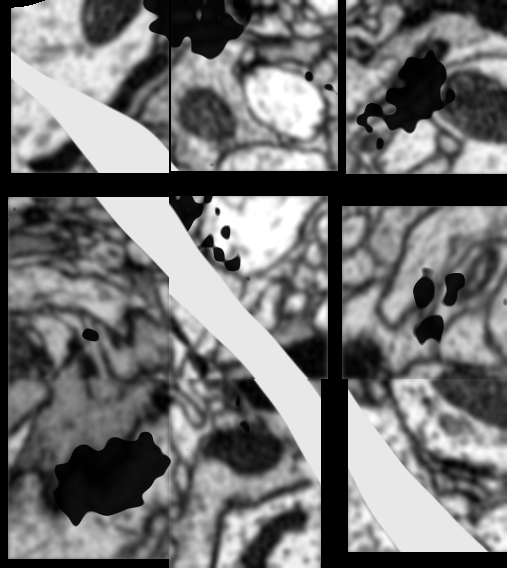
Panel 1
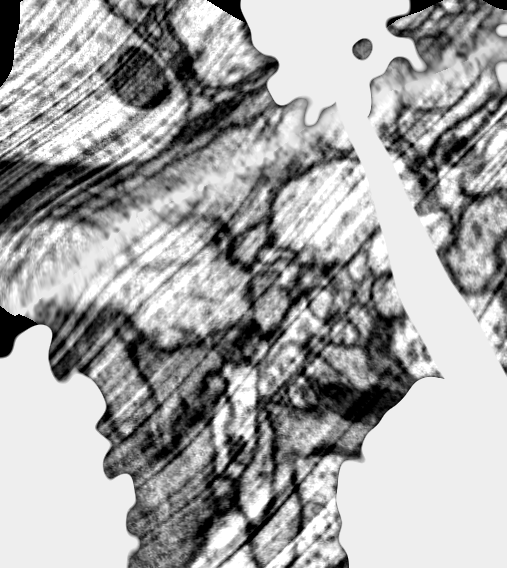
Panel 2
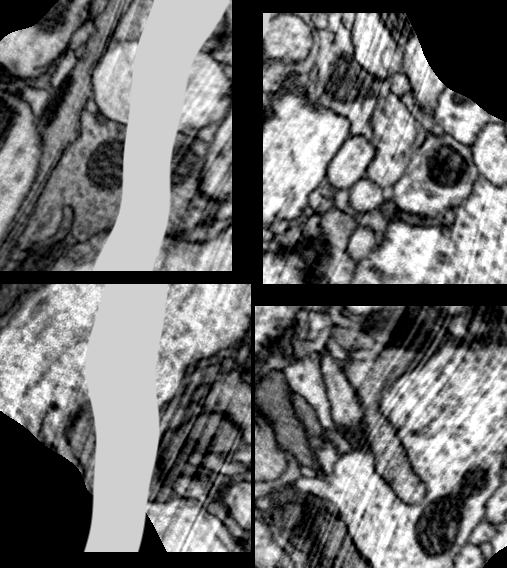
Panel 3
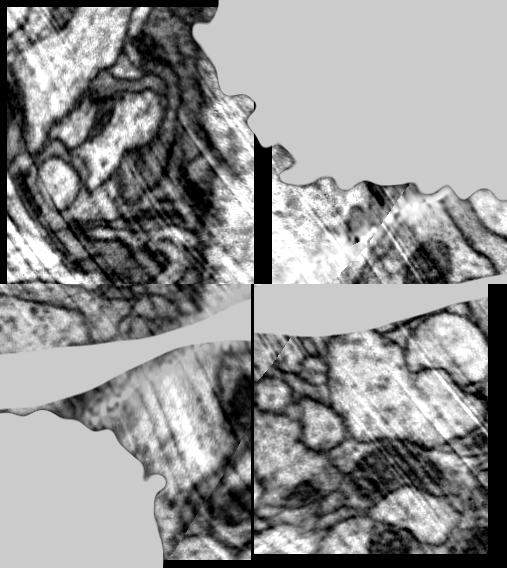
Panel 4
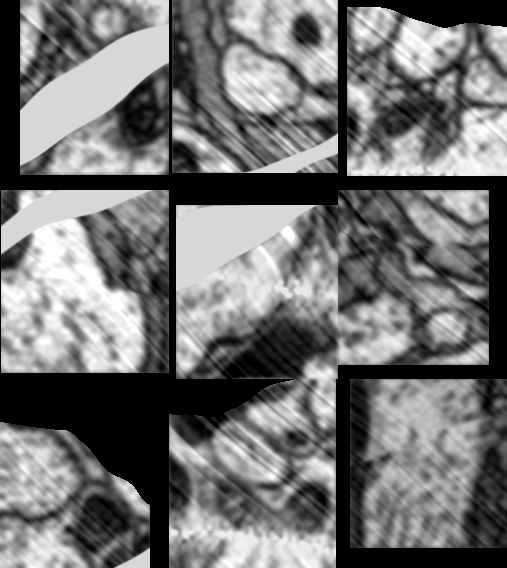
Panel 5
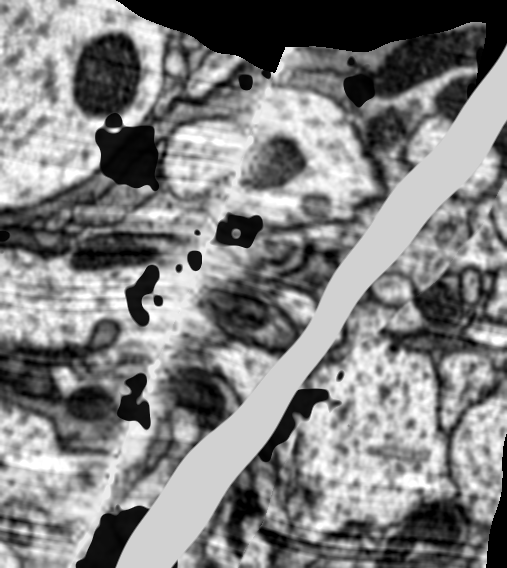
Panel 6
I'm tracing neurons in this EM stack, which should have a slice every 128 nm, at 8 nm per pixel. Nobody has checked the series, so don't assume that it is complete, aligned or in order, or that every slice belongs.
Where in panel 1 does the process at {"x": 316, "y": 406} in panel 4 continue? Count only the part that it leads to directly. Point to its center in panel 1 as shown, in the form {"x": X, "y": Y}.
{"x": 347, "y": 234}

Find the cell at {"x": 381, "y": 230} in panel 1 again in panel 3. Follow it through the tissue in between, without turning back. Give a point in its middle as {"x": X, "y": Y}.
{"x": 396, "y": 131}

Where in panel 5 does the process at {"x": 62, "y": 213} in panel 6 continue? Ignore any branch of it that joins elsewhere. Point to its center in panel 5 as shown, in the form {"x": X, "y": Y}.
{"x": 139, "y": 266}

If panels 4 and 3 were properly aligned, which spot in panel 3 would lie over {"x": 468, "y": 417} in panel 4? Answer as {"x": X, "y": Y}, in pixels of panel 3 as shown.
{"x": 273, "y": 57}

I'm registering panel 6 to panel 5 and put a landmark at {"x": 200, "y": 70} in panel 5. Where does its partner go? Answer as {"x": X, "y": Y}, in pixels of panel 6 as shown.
{"x": 203, "y": 98}

